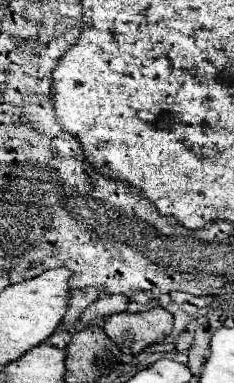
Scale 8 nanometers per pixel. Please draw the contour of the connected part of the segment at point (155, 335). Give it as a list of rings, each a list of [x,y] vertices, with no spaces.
[[[154,307],[144,313],[114,313],[104,319],[106,335],[116,341],[122,353],[140,353],[152,343],[164,341],[174,325],[174,317],[162,309]]]

